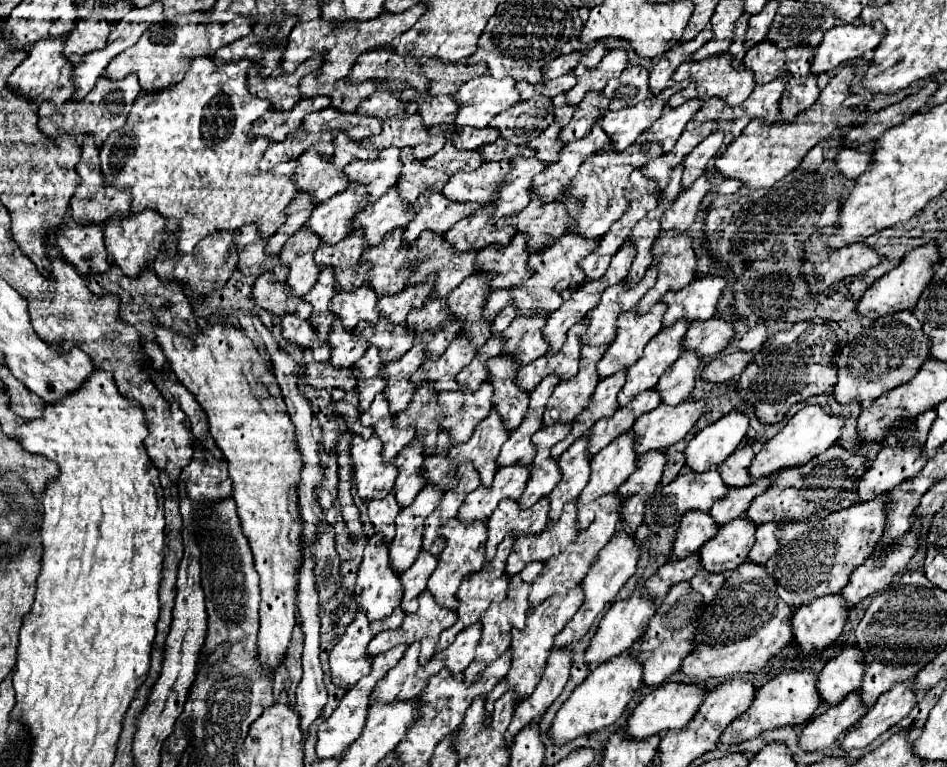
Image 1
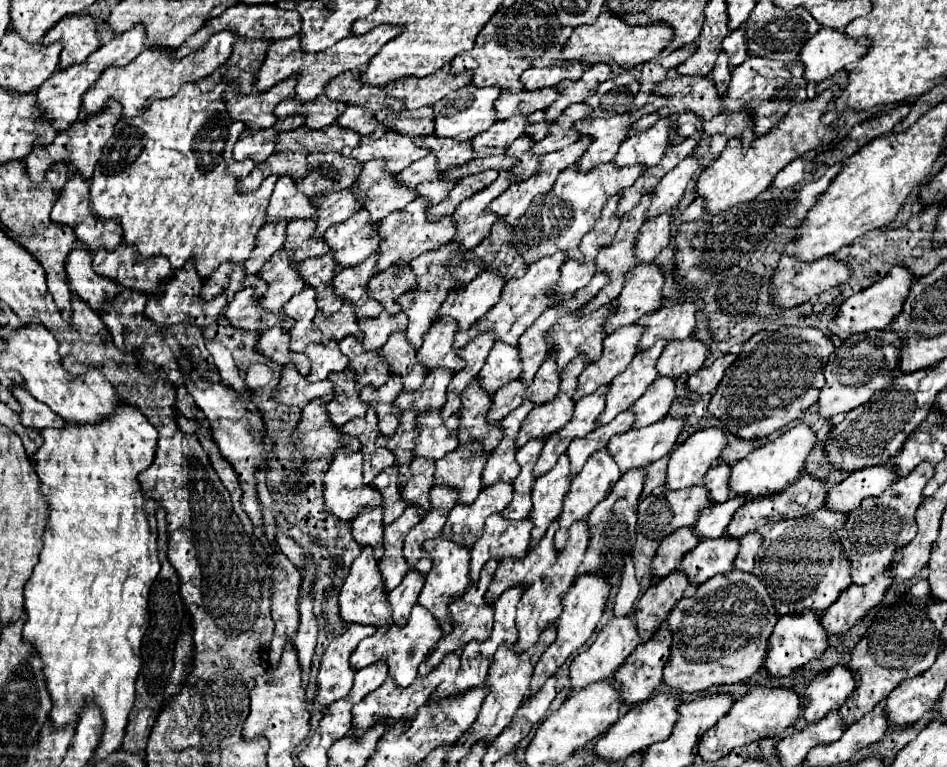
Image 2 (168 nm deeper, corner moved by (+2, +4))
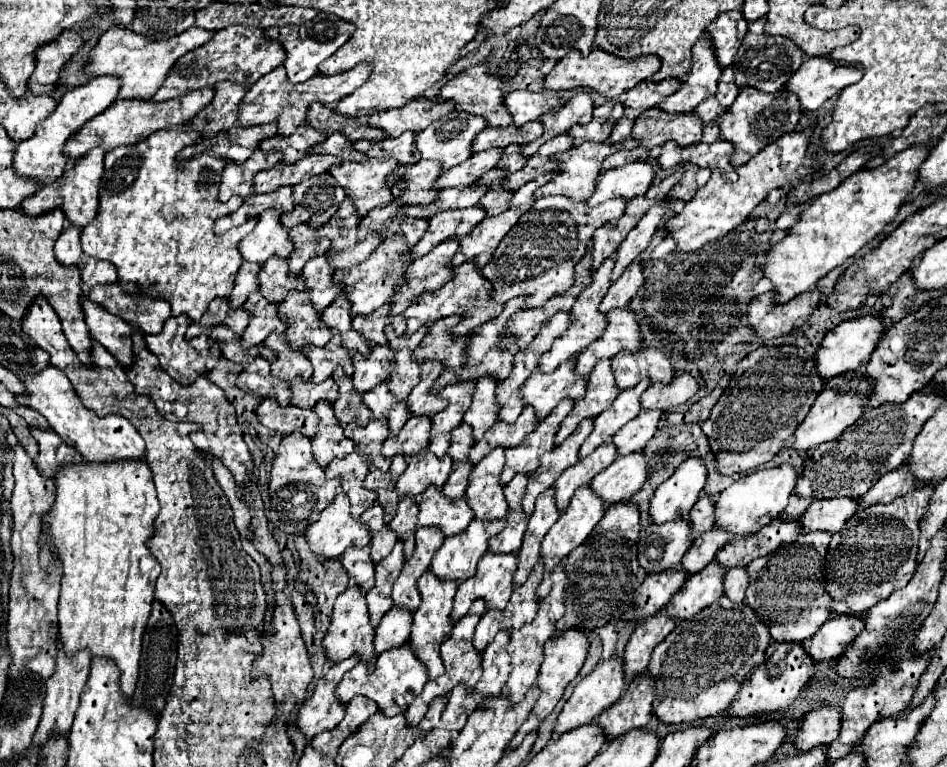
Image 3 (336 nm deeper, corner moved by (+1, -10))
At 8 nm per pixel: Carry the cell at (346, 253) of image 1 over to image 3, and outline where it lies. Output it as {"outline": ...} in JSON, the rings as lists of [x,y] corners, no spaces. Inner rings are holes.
{"outline":[[[291,291],[277,309],[281,319],[285,319],[285,339],[293,351],[301,351],[307,345],[325,347],[333,337],[331,329],[321,323],[319,313],[313,309],[309,291]]]}

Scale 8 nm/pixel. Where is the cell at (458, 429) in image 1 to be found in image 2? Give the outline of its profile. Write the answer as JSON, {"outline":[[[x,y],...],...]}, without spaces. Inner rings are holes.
{"outline":[[[432,409],[432,413],[418,415],[418,425],[420,435],[416,439],[414,455],[440,459],[460,445],[460,439],[456,437],[460,425],[460,413],[454,413],[448,419],[444,419],[440,409]]]}

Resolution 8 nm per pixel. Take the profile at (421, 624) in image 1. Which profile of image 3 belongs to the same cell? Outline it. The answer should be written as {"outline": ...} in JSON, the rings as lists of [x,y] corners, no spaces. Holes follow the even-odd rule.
{"outline":[[[409,643],[401,645],[397,649],[385,651],[377,663],[375,663],[375,671],[369,675],[367,667],[357,663],[349,673],[343,675],[343,681],[337,685],[337,699],[341,699],[341,703],[349,703],[355,695],[363,695],[369,701],[377,703],[379,711],[385,717],[395,717],[399,713],[405,713],[409,703],[423,691],[427,683],[427,669],[425,665],[415,657],[415,653],[411,651]]]}

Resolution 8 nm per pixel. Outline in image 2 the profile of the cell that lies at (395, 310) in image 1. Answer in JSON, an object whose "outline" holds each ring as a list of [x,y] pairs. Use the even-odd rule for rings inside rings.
{"outline":[[[382,311],[374,319],[360,319],[358,325],[364,333],[364,349],[372,351],[372,349],[380,349],[384,345],[384,341],[388,341],[390,333],[398,329],[398,319],[396,319],[396,315]]]}

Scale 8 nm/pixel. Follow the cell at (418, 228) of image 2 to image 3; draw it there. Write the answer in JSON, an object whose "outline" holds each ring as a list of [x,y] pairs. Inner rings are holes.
{"outline":[[[395,235],[393,239],[383,241],[377,247],[377,251],[373,251],[371,257],[365,263],[357,265],[357,267],[353,267],[349,271],[335,271],[333,273],[333,281],[339,283],[341,291],[347,295],[353,315],[369,315],[375,309],[379,309],[381,305],[389,303],[397,283],[403,281],[403,275],[405,275],[405,271],[407,271],[407,267],[411,263],[413,263],[413,259],[411,259],[411,253],[405,253],[403,235]],[[401,255],[405,255],[407,261],[401,261]]]}

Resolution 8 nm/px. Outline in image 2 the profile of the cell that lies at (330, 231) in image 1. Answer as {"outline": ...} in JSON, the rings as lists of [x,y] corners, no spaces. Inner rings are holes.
{"outline":[[[310,217],[308,221],[290,221],[286,231],[286,243],[284,249],[294,251],[292,261],[304,261],[308,257],[318,257],[328,253],[328,245],[324,245],[324,239],[312,237],[316,229],[316,217]]]}

